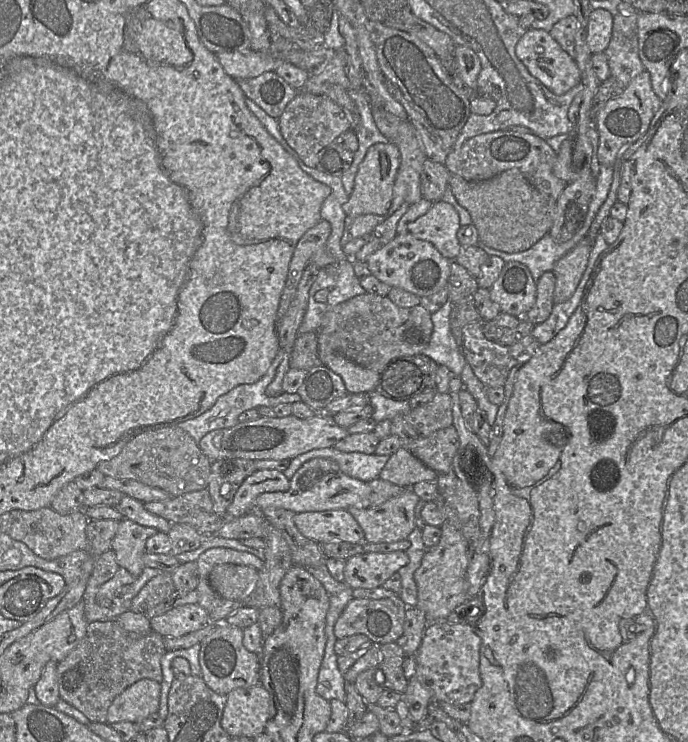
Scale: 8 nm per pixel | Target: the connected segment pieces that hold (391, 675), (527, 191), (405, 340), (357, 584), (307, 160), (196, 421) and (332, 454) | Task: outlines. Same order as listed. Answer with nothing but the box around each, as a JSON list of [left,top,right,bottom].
[[378,642,408,694],[449,168,556,253],[317,292,433,373],[344,550,408,589],[278,92,351,168],[177,349,301,443],[283,447,390,483]]

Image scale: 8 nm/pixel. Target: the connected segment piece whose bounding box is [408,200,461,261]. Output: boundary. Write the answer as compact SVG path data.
M433 202L431 208L421 217L409 223L408 231L415 238L430 242L450 261L456 260L461 244L457 233L460 217L456 209L448 202Z

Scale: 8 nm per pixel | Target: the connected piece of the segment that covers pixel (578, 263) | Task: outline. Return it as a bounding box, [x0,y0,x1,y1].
[552,235,591,304]

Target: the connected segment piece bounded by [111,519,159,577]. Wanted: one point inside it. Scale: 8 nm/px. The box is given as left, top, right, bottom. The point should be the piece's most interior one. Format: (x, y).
(129, 544)

